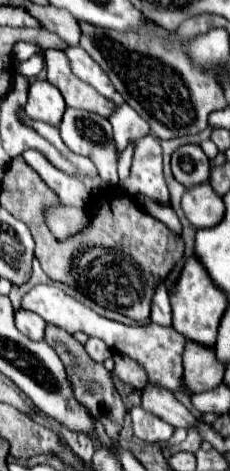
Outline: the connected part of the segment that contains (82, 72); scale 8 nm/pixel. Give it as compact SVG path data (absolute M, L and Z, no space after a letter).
M69 47L65 51L65 55L69 57L69 65L73 69L73 75L77 75L81 81L93 85L101 95L114 101L117 105L125 103L123 95L111 85L109 77L101 71L101 67L81 47Z

